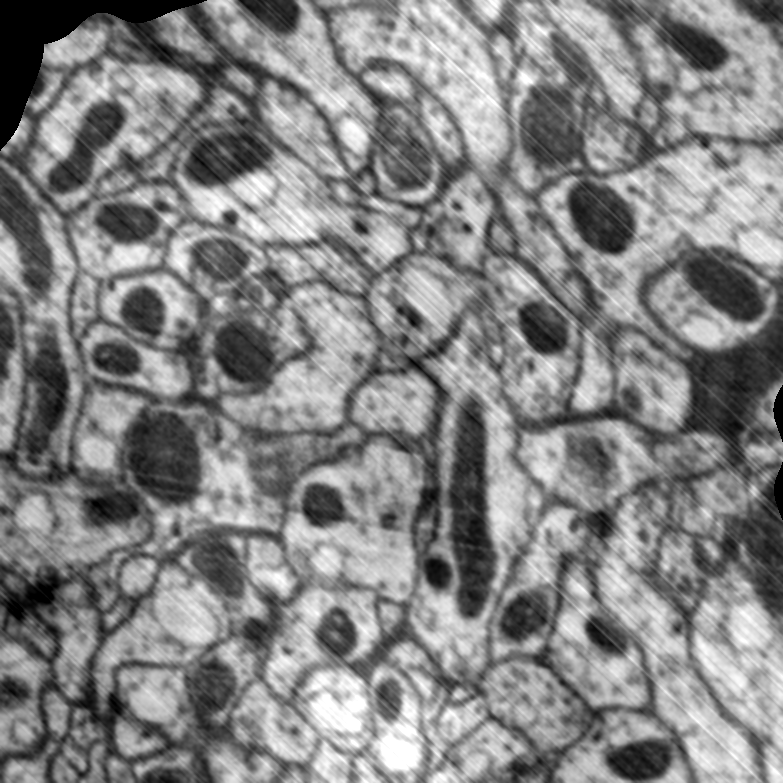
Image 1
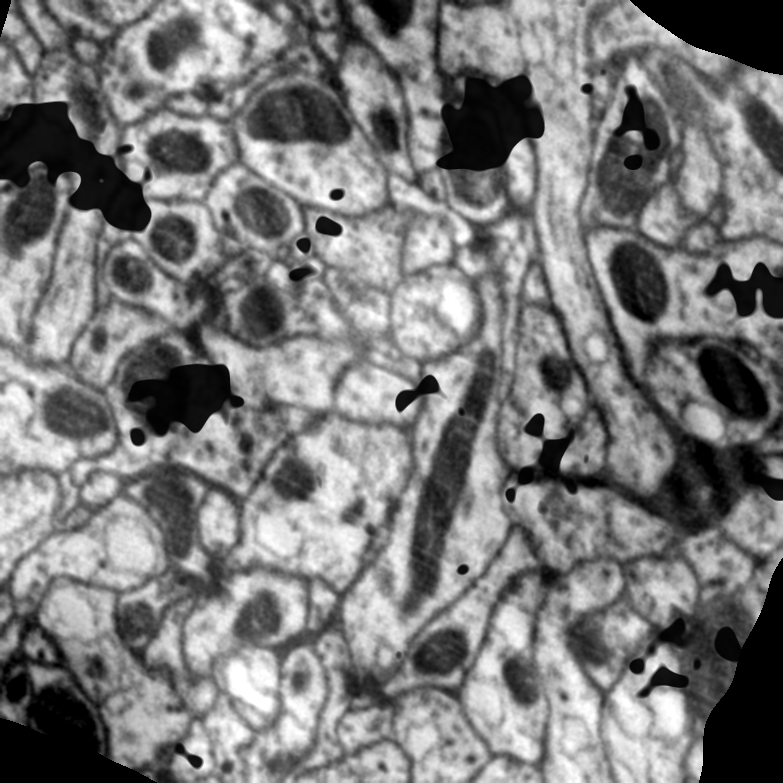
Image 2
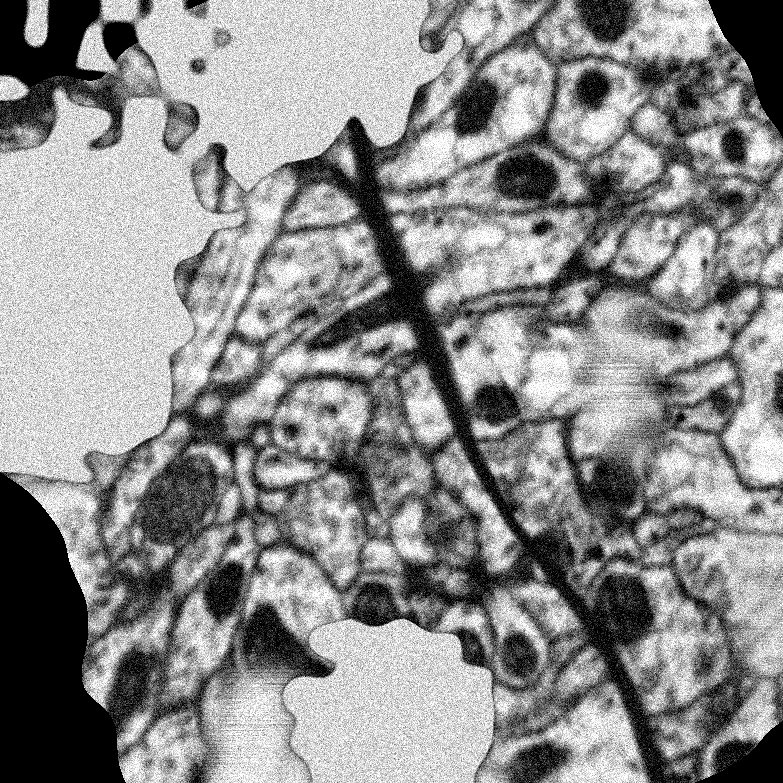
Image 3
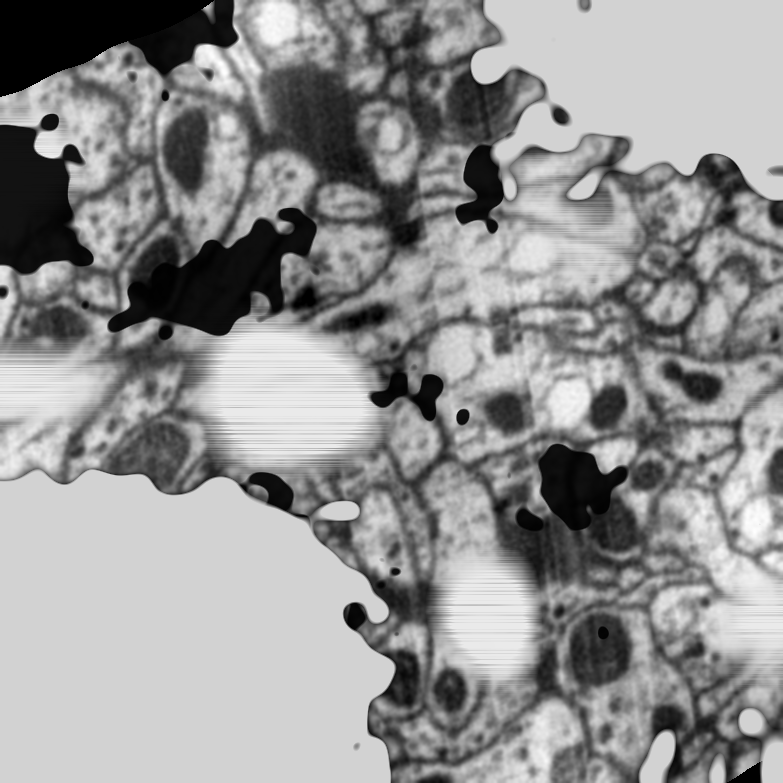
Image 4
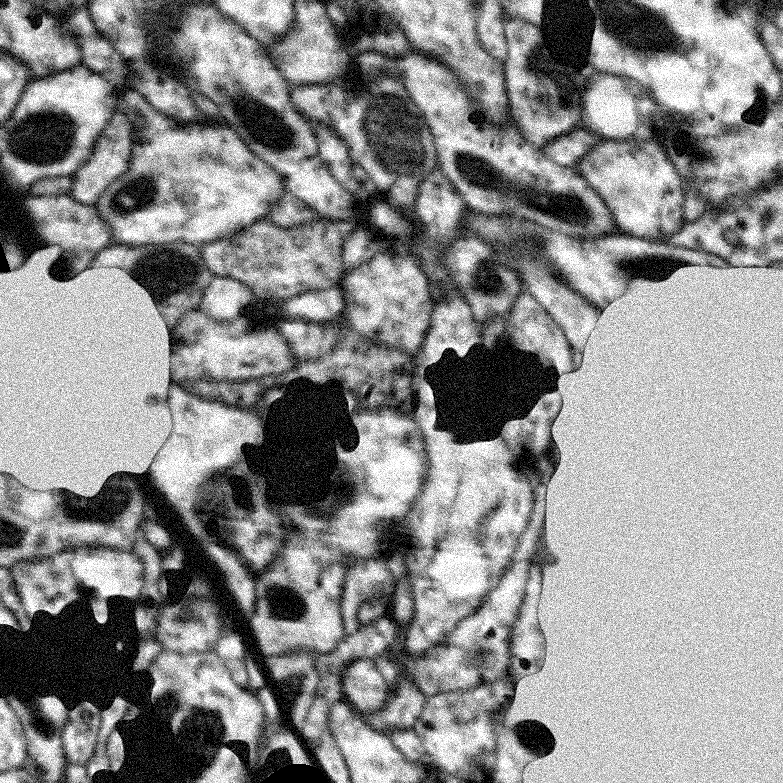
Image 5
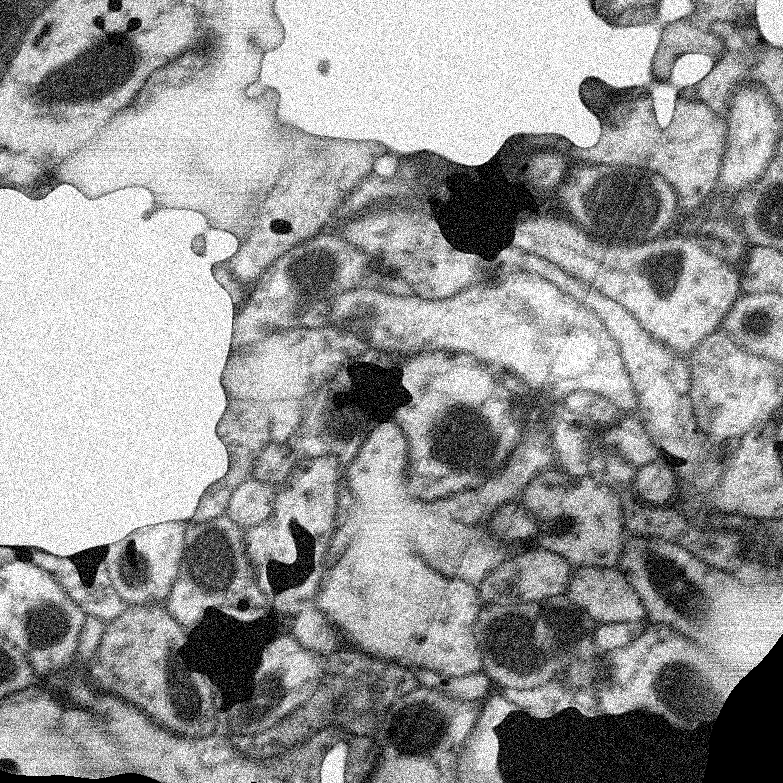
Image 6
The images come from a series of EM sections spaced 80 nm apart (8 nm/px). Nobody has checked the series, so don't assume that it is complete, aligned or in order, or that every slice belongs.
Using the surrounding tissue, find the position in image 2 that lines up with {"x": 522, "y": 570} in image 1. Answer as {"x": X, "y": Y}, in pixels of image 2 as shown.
{"x": 464, "y": 600}

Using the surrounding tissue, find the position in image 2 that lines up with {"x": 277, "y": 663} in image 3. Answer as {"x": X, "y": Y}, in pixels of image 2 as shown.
{"x": 292, "y": 108}

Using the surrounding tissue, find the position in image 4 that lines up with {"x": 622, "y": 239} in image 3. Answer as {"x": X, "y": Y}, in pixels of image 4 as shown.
{"x": 658, "y": 282}

